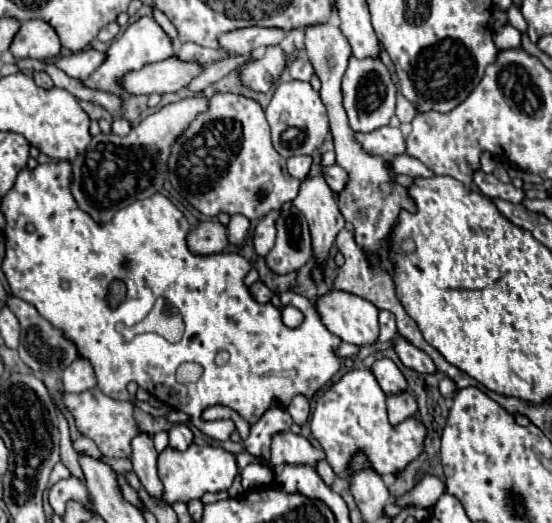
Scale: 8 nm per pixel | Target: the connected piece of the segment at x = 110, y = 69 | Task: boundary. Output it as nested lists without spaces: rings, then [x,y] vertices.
[[[143,16],[139,18],[137,22],[129,24],[127,30],[121,34],[121,38],[117,38],[111,48],[107,50],[107,60],[87,78],[83,80],[85,86],[89,88],[99,88],[99,90],[105,90],[105,92],[113,92],[113,94],[121,94],[121,96],[127,96],[121,86],[119,86],[119,78],[129,72],[129,70],[139,70],[143,68],[145,64],[151,64],[151,62],[161,62],[161,60],[167,60],[169,56],[173,54],[173,44],[171,44],[171,38],[163,32],[163,28],[155,22],[153,16]]]

